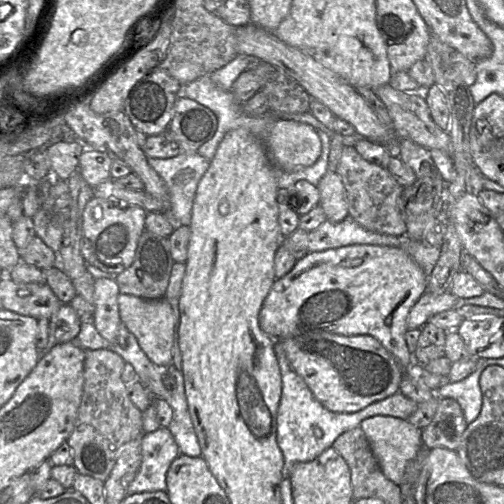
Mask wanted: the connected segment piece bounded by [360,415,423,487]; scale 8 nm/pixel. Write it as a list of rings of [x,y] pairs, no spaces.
[[[376,415],[365,419],[360,424],[372,452],[384,476],[400,487],[407,464],[416,457],[421,449],[421,430],[409,423],[392,416]]]

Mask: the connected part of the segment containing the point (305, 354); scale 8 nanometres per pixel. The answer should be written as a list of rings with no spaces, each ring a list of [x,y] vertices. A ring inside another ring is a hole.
[[[314,330],[283,340],[274,339],[274,343],[276,341],[282,341],[291,367],[304,380],[314,397],[335,413],[355,413],[399,392],[404,373],[432,391],[450,383],[448,377],[430,373],[418,363],[402,369],[390,352],[370,335],[345,336]]]

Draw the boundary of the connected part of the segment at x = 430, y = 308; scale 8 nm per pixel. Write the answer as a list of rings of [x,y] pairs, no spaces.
[[[426,291],[411,308],[406,320],[407,328],[421,328],[432,316],[455,308],[458,298],[449,291],[442,294]]]

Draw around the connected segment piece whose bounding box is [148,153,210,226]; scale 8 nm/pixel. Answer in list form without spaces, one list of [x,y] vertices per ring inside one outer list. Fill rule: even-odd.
[[[195,153],[168,159],[148,158],[148,163],[167,186],[172,221],[176,225],[189,226],[197,186],[210,161]]]

